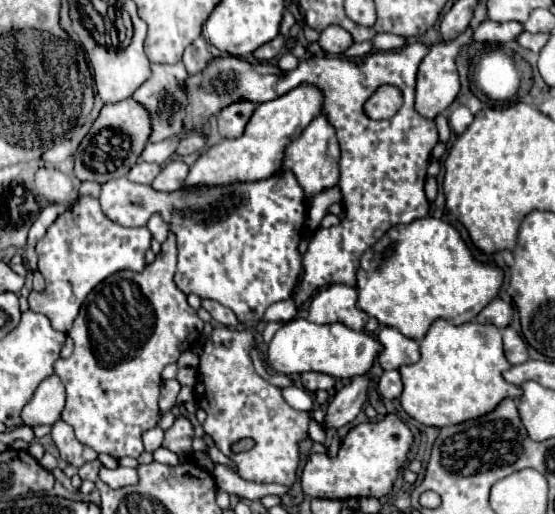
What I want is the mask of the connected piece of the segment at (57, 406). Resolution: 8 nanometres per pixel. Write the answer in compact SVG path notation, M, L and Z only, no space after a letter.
M53 373L37 387L31 401L23 407L21 419L25 425L53 425L65 407L65 387Z

